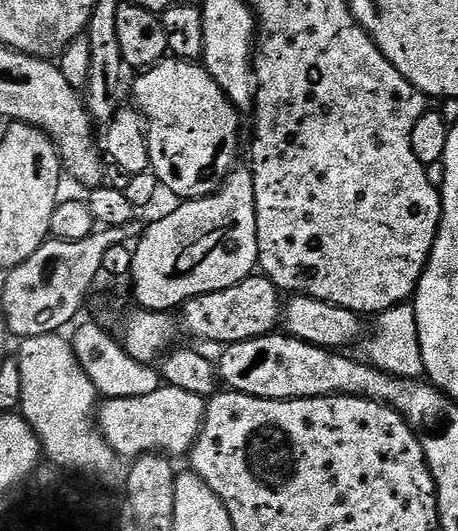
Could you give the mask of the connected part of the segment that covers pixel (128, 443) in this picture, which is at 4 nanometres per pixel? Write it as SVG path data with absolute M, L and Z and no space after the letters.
M161 386L144 397L105 399L98 408L98 427L117 457L135 458L148 452L169 458L187 457L204 425L205 397Z

